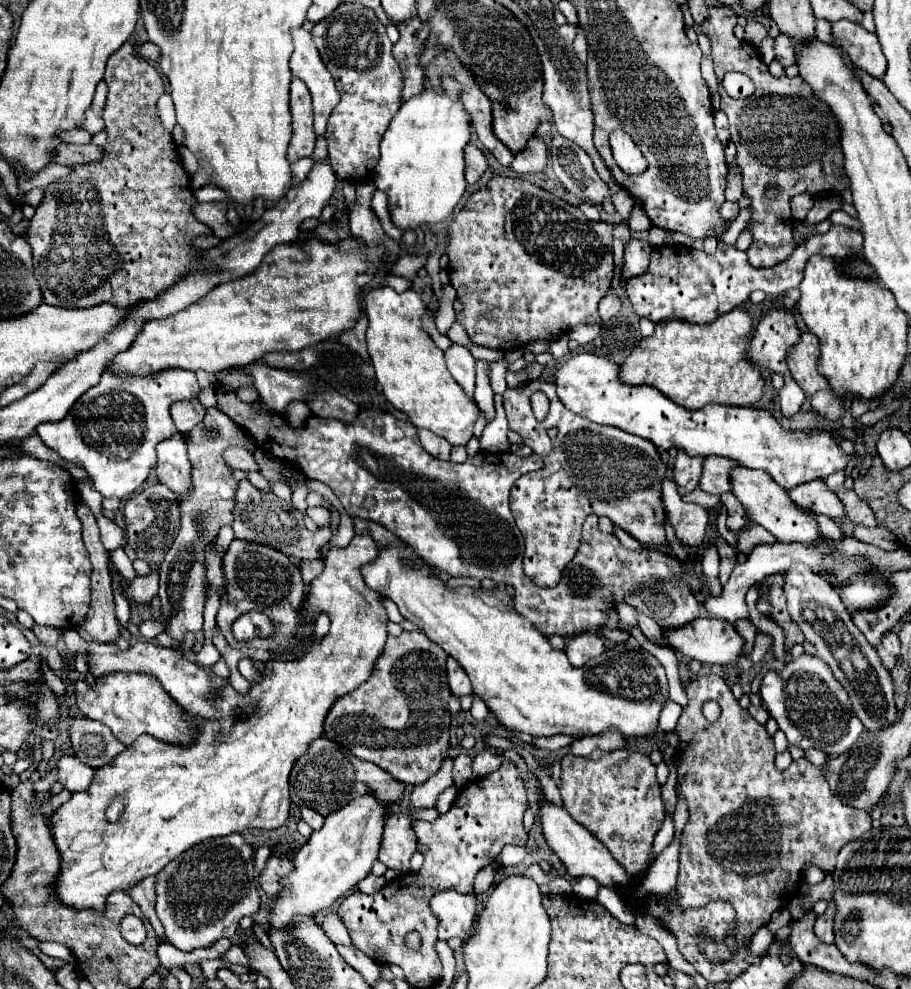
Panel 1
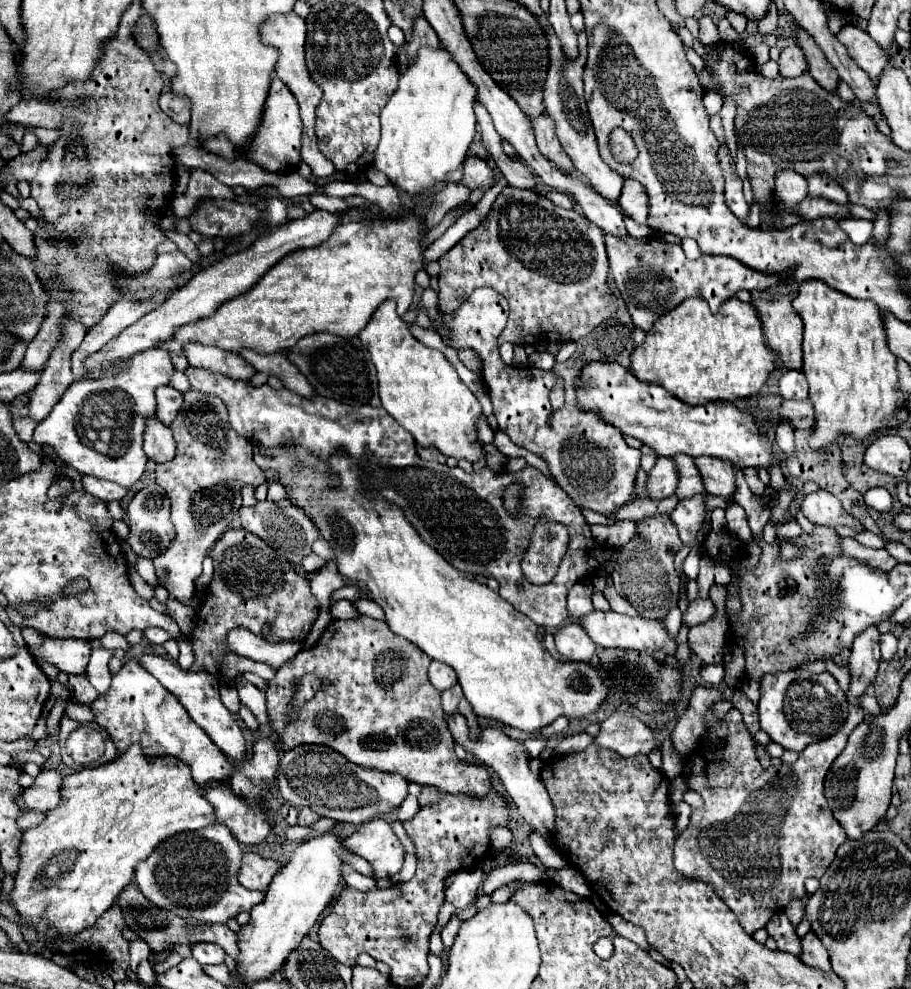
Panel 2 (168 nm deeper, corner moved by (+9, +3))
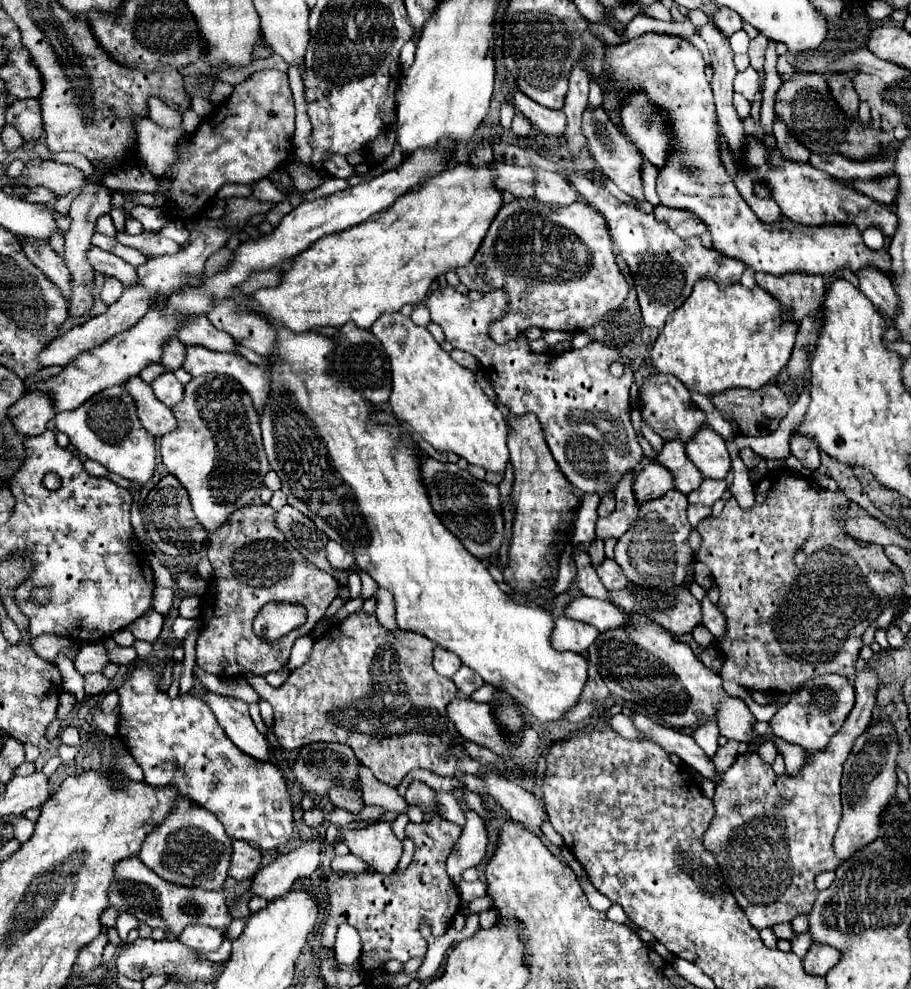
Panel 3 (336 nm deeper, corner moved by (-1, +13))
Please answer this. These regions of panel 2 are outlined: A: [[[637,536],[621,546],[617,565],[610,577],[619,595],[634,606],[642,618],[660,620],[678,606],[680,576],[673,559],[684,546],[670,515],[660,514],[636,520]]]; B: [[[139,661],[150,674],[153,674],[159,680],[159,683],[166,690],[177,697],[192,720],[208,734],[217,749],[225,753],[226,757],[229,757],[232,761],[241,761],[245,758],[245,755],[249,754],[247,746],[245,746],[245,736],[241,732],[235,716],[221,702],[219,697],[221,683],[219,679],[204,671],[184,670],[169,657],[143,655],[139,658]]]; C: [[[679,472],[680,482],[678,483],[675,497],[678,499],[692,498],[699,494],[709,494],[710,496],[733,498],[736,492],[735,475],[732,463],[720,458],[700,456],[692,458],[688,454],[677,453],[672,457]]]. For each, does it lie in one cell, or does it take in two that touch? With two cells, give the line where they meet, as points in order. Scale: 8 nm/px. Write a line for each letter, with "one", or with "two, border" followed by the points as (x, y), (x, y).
A: one
B: one
C: two, border (694, 458), (692, 461), (703, 480), (705, 492)

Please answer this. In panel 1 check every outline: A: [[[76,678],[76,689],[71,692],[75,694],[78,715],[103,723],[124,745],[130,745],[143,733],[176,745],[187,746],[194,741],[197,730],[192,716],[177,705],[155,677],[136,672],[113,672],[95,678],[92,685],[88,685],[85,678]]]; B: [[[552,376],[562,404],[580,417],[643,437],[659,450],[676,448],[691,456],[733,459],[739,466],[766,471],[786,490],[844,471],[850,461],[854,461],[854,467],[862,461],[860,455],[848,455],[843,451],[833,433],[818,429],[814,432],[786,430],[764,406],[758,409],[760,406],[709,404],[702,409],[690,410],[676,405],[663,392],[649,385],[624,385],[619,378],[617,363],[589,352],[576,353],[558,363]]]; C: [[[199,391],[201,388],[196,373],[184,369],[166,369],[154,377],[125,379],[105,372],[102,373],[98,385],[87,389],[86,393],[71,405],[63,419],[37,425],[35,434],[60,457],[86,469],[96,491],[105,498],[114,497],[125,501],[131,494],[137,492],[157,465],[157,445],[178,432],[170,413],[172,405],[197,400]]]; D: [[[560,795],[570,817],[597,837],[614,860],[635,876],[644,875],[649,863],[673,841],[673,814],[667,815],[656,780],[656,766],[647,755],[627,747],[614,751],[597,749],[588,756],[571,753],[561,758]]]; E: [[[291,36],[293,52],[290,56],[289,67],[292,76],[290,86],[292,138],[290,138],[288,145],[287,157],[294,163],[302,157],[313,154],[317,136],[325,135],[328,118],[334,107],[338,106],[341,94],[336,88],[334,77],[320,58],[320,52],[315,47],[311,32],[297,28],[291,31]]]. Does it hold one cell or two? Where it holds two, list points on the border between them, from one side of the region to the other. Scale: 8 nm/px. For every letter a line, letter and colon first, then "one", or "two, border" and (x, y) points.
A: one
B: one
C: one
D: two, border (667, 815), (654, 835), (648, 857), (650, 862)
E: two, border (292, 77), (299, 78), (310, 93), (313, 111), (312, 128), (317, 135)

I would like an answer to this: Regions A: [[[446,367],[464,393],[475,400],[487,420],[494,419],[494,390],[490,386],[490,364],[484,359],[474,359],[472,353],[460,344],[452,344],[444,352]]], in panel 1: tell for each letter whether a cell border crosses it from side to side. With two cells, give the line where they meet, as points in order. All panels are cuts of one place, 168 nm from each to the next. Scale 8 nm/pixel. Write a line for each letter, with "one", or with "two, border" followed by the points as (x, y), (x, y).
A: two, border (475, 359), (474, 367), (476, 374), (474, 376), (473, 398)

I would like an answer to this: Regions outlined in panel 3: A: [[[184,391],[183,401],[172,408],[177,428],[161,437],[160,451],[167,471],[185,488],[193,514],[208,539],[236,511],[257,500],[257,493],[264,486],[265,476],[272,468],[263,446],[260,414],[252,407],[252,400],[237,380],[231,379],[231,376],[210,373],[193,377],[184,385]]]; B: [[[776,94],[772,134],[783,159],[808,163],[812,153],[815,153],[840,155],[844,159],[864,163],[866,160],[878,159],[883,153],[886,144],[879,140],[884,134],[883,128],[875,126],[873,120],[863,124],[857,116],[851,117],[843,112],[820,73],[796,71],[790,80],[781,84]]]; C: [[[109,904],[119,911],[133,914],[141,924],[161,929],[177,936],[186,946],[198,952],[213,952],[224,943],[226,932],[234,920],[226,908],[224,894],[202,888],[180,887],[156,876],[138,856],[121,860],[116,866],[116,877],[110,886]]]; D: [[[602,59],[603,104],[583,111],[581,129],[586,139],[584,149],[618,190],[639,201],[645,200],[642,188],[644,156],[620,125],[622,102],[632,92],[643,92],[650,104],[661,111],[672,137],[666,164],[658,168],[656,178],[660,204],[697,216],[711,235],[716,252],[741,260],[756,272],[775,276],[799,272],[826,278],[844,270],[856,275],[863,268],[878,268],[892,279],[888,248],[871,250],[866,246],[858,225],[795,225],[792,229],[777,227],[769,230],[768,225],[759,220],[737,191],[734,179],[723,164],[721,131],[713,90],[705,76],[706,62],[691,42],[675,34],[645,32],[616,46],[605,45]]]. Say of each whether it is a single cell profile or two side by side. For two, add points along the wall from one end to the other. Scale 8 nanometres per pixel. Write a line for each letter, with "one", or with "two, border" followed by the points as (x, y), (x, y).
A: one
B: two, border (775, 119), (778, 119), (811, 153)
C: two, border (223, 932), (214, 927), (195, 923), (190, 924), (178, 937)
D: two, border (602, 106), (605, 113), (616, 125), (618, 131), (631, 143)

